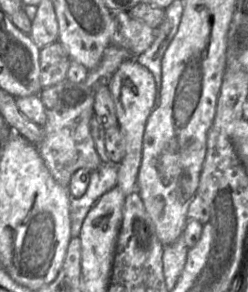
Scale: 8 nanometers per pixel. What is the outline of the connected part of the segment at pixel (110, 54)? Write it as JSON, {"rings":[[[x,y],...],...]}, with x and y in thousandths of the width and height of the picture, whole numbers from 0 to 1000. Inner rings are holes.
{"rings":[[[440,154],[415,178],[411,188],[411,202],[403,209],[403,216],[395,219],[395,226],[371,240],[355,243],[355,257],[347,264],[347,271],[335,281],[319,281],[319,284],[302,284],[290,281],[274,271],[262,271],[214,295],[202,298],[181,298],[169,301],[161,318],[157,318],[157,332],[181,366],[181,387],[185,387],[185,421],[181,428],[169,435],[173,449],[177,449],[177,473],[173,479],[153,490],[153,493],[133,493],[141,497],[153,524],[161,527],[165,541],[173,545],[185,572],[194,575],[198,589],[206,592],[210,606],[222,613],[222,620],[242,630],[250,640],[274,644],[282,616],[290,599],[315,582],[315,579],[351,579],[363,589],[375,589],[379,582],[387,582],[391,575],[399,575],[399,568],[411,562],[411,551],[387,517],[383,507],[383,493],[375,483],[375,469],[367,462],[367,449],[363,449],[363,411],[371,404],[371,397],[383,390],[379,387],[379,332],[383,332],[383,318],[391,301],[411,291],[411,288],[431,288],[440,271],[452,264],[452,257],[468,247],[468,240],[480,233],[480,226],[512,202],[520,199],[548,199],[548,195],[528,195],[524,185],[496,164],[464,158],[464,154]]]}

